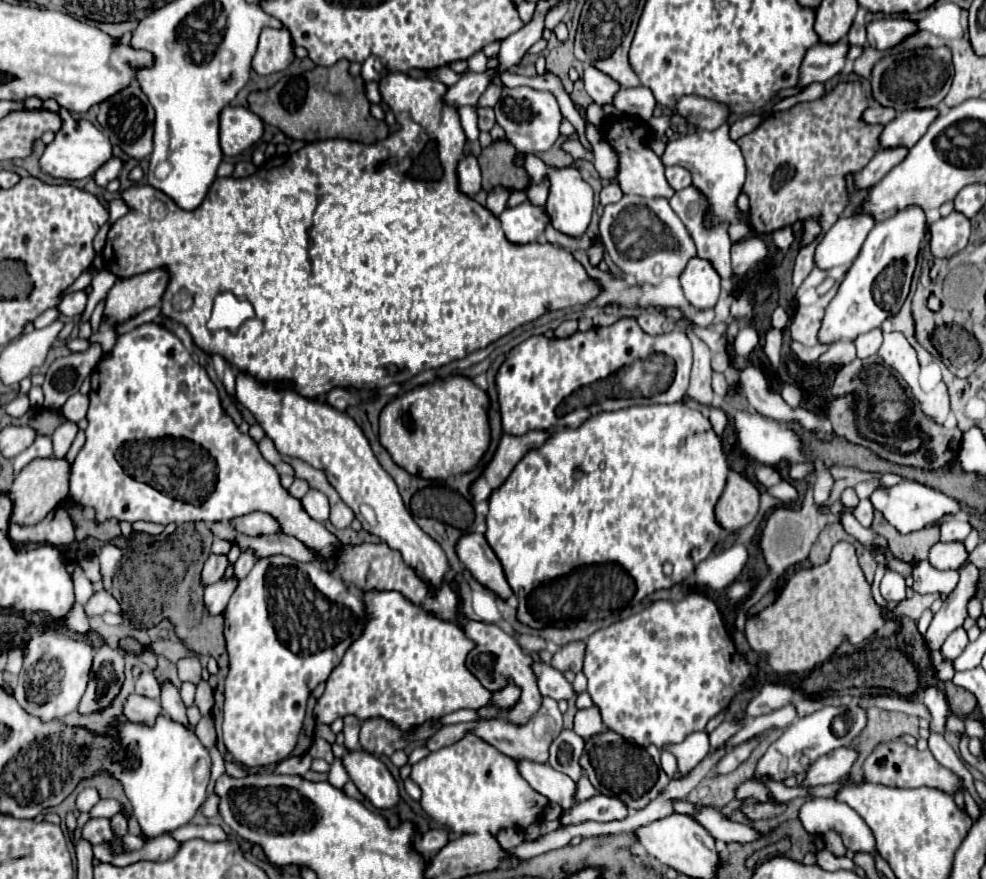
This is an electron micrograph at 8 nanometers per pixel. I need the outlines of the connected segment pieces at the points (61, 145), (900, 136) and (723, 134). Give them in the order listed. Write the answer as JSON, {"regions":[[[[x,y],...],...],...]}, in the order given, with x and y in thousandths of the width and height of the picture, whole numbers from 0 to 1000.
{"regions":[[[[61,124],[61,133],[63,133],[63,144],[57,151],[57,158],[47,167],[41,188],[43,192],[59,204],[85,204],[95,199],[110,181],[114,181],[114,163],[112,158],[99,147],[95,144],[91,138],[85,135],[75,135],[69,126]]],[[[939,122],[937,126],[915,126],[907,138],[903,138],[895,154],[895,167],[925,167],[939,151],[941,142],[951,133],[949,122]]],[[[733,141],[726,149],[706,149],[688,158],[682,158],[675,165],[671,185],[673,188],[692,188],[702,197],[702,210],[708,213],[718,231],[720,240],[716,245],[716,254],[728,254],[728,251],[746,251],[748,249],[748,235],[746,226],[753,220],[753,210],[757,204],[757,190],[755,179],[751,174],[751,167],[746,160],[742,160],[739,154],[739,141]]]]}

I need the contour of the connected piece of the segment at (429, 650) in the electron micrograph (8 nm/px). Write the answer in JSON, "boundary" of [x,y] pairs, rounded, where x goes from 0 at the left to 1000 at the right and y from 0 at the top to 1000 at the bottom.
{"boundary":[[[375,672],[367,677],[371,684],[371,697],[373,709],[369,722],[355,734],[351,741],[347,754],[337,763],[337,768],[331,775],[331,786],[320,800],[320,820],[335,825],[341,816],[349,813],[361,813],[365,820],[375,816],[389,816],[398,823],[402,823],[408,832],[418,829],[432,818],[442,818],[454,811],[460,811],[465,807],[487,807],[487,804],[507,804],[515,807],[521,804],[527,797],[527,782],[515,772],[513,782],[507,786],[495,786],[479,763],[473,759],[473,747],[481,738],[479,727],[469,727],[471,718],[462,709],[448,709],[446,704],[434,700],[428,691],[414,686],[406,675],[402,672]]]}

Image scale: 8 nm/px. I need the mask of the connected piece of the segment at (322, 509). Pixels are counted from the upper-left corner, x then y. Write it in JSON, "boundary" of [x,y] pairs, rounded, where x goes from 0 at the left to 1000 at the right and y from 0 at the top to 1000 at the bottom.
{"boundary":[[[314,556],[306,568],[304,568],[304,572],[306,572],[306,577],[308,577],[308,581],[316,588],[316,590],[320,590],[320,593],[325,593],[325,595],[329,595],[331,590],[333,590],[333,568],[331,568],[331,563],[329,561],[325,561],[325,559],[320,559],[320,556]]]}

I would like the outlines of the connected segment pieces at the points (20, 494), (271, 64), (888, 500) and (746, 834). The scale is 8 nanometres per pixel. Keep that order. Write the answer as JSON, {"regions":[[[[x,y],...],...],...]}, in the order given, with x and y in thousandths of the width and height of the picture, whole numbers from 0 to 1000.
{"regions":[[[[49,520],[49,522],[34,522],[28,531],[24,531],[10,556],[10,565],[14,570],[14,581],[12,590],[14,595],[20,597],[34,597],[45,586],[49,586],[59,572],[63,572],[69,565],[69,545],[71,545],[73,529],[69,527],[67,520]]],[[[266,33],[262,58],[256,69],[256,78],[260,83],[274,85],[278,81],[286,81],[296,74],[298,67],[298,49],[292,33]]],[[[921,545],[911,549],[911,552],[899,554],[899,556],[888,556],[882,563],[882,570],[884,570],[886,579],[892,581],[899,588],[899,593],[905,595],[913,606],[925,606],[925,604],[937,602],[939,597],[955,590],[957,586],[974,581],[974,575],[972,575],[970,568],[959,565],[957,561],[953,561],[953,559],[949,559],[945,554],[939,554],[935,549],[921,547]]],[[[688,909],[688,911],[684,911],[684,923],[692,925],[692,927],[702,927],[724,954],[757,959],[757,957],[765,957],[771,952],[769,945],[736,932],[730,923],[726,923],[722,918],[706,918],[694,909]]]]}

